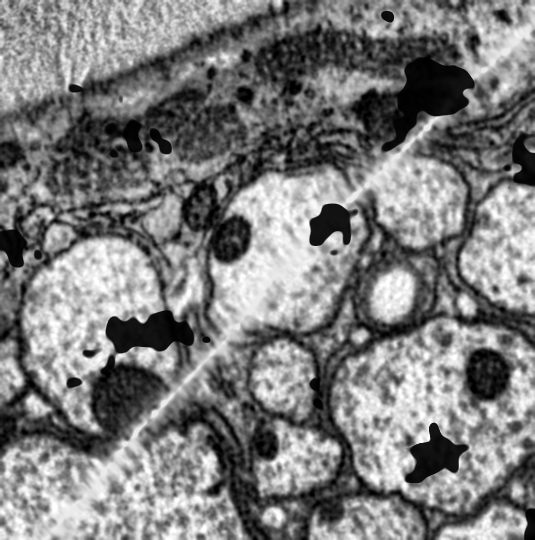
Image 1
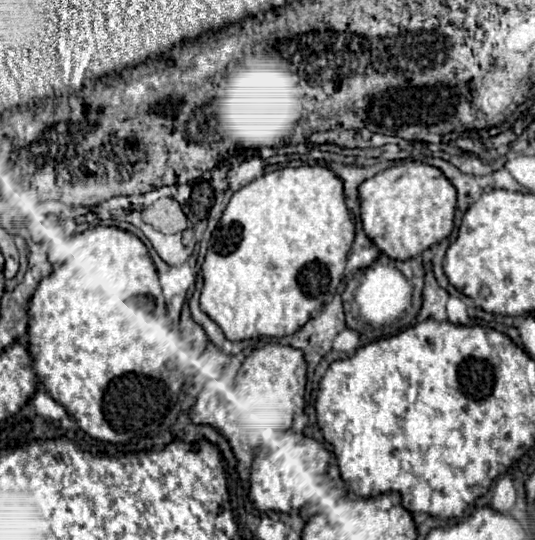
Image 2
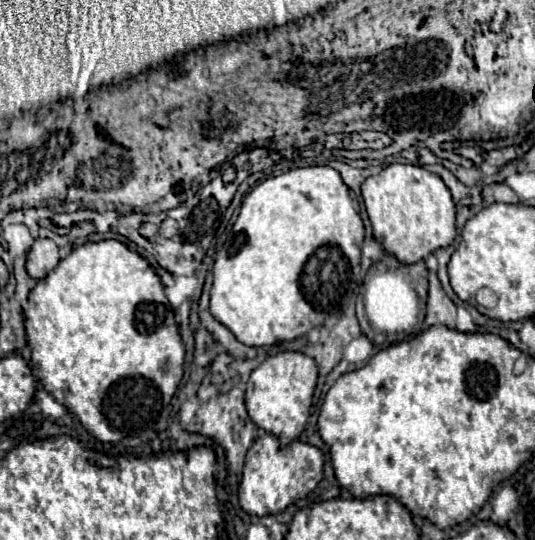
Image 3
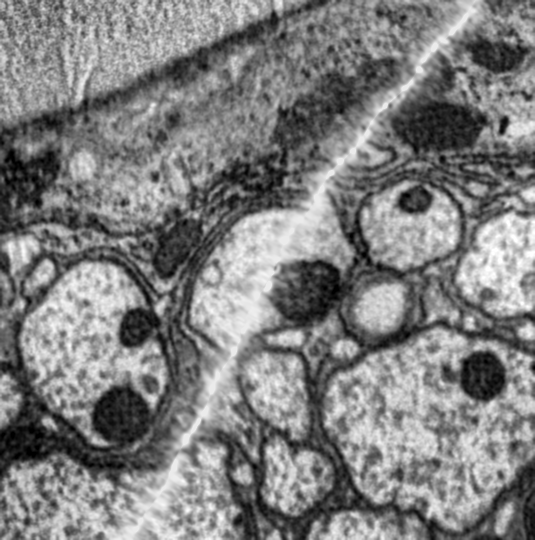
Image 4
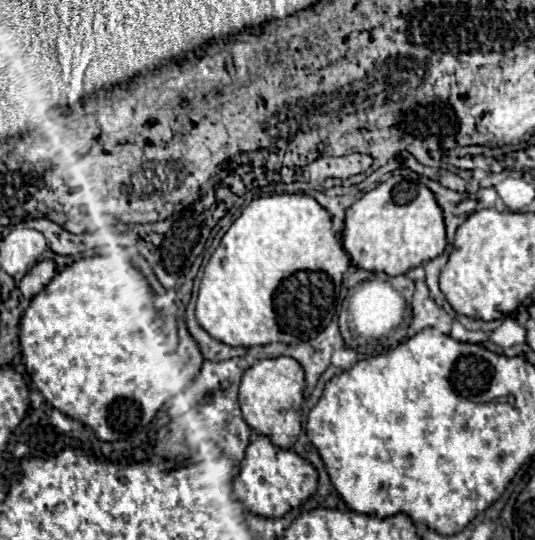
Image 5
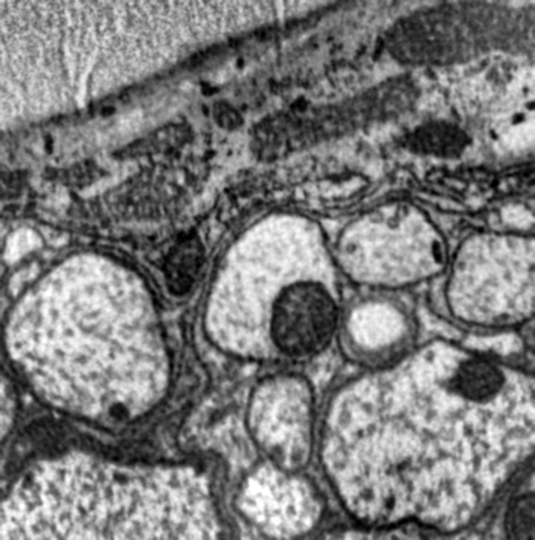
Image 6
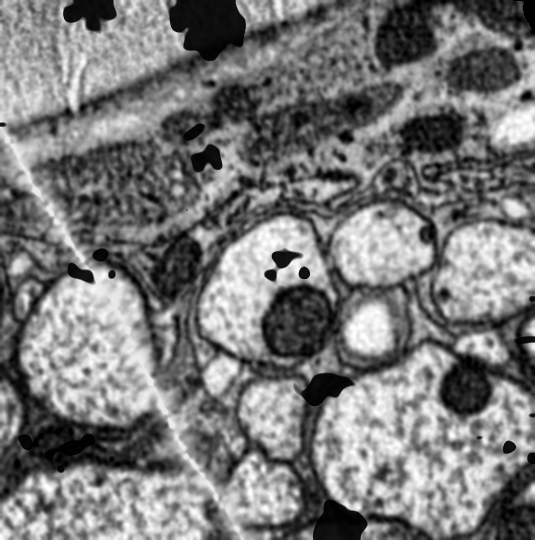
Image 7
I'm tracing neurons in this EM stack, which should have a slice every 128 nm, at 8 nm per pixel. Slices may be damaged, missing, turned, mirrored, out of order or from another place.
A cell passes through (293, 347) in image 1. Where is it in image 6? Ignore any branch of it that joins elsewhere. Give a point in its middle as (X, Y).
(281, 411)

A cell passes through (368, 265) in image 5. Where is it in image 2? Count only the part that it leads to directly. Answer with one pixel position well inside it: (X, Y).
(405, 210)

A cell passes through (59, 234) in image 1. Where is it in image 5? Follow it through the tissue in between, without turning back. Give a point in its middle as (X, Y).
(37, 279)

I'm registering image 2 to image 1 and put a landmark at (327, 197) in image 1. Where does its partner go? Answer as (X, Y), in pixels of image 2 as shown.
(326, 186)

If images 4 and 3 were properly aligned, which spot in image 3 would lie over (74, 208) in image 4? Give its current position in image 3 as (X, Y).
(70, 196)

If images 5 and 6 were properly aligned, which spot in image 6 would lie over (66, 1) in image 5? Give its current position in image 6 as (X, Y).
(70, 6)

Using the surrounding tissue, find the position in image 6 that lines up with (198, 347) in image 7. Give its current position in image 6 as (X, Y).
(208, 355)

